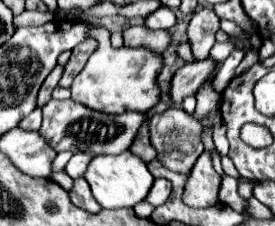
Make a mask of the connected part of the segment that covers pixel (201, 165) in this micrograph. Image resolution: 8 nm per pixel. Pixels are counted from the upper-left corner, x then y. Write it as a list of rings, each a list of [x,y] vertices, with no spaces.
[[[204,151],[188,175],[182,199],[188,207],[212,207],[218,203],[218,189],[220,175],[212,167],[210,153]]]

